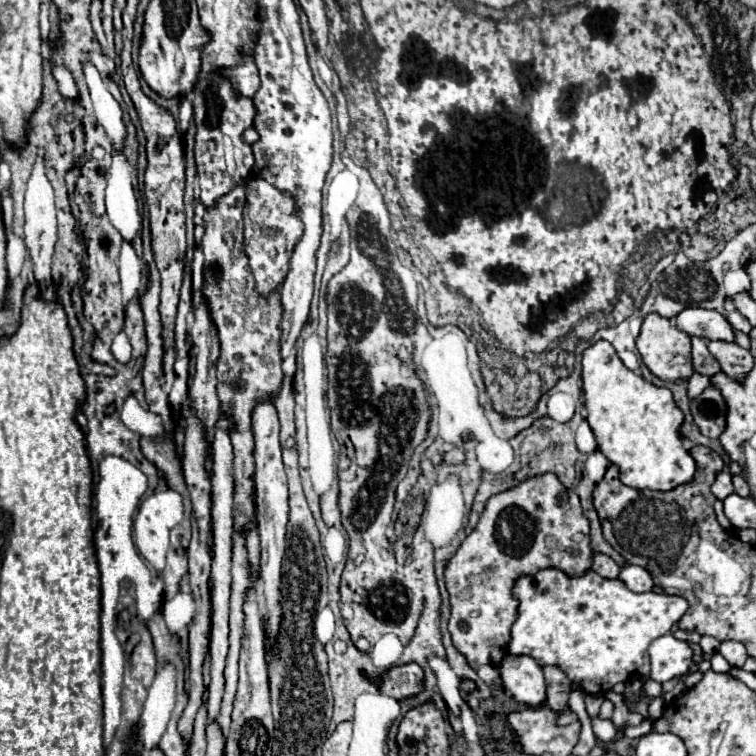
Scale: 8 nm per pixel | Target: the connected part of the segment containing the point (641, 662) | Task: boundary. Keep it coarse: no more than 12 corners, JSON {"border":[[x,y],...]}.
{"border":[[520,577],[508,651],[590,695],[650,675],[678,595]]}

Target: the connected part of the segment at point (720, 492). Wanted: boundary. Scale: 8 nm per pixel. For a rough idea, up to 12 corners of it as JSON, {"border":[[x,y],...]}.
{"border":[[728,469],[718,473],[712,493],[726,499],[734,493],[732,475]]}

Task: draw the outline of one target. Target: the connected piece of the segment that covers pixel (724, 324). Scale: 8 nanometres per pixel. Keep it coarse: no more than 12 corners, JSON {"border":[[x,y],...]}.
{"border":[[684,309],[676,327],[708,341],[734,343],[734,329],[718,311]]}

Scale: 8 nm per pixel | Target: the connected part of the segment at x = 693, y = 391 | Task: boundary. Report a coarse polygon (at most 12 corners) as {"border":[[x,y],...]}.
{"border":[[694,373],[688,379],[688,397],[698,397],[712,385],[712,377]]}

